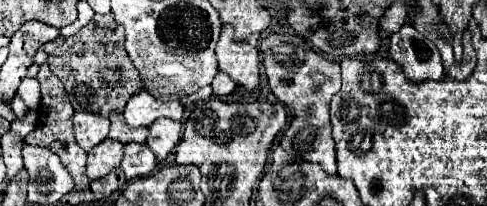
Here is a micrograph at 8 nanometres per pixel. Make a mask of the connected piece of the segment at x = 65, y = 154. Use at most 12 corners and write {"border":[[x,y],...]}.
{"border":[[48,63],[36,75],[42,103],[24,137],[62,159],[88,187],[86,151],[74,139],[72,103]]}

